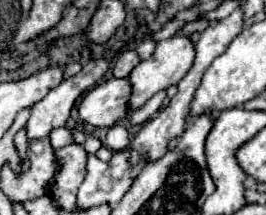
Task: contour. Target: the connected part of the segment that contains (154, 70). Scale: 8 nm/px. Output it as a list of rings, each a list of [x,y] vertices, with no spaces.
[[[178,33],[178,35],[170,37],[170,39],[158,41],[156,43],[156,51],[152,53],[152,57],[148,61],[142,61],[130,73],[130,83],[132,83],[132,99],[130,99],[130,105],[132,105],[132,109],[142,107],[158,91],[164,91],[170,85],[178,85],[178,81],[184,77],[184,73],[188,73],[188,69],[192,67],[194,57],[196,57],[196,47],[194,47],[194,43],[192,43],[192,39],[188,35]]]

